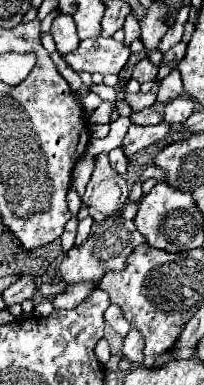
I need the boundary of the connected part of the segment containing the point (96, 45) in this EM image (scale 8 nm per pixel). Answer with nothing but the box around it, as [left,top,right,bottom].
[63,37,129,73]

